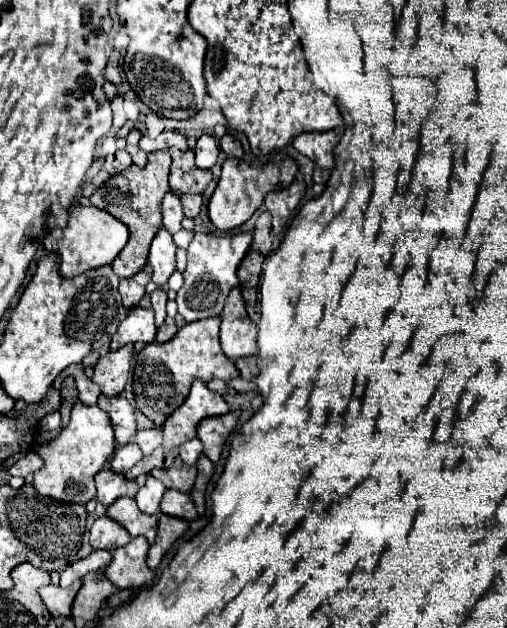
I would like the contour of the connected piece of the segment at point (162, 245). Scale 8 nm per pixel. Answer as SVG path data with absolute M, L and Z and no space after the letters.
M161 228L153 242L151 242L151 252L149 252L149 264L153 268L153 282L157 286L165 286L167 278L175 272L175 242L171 234Z

